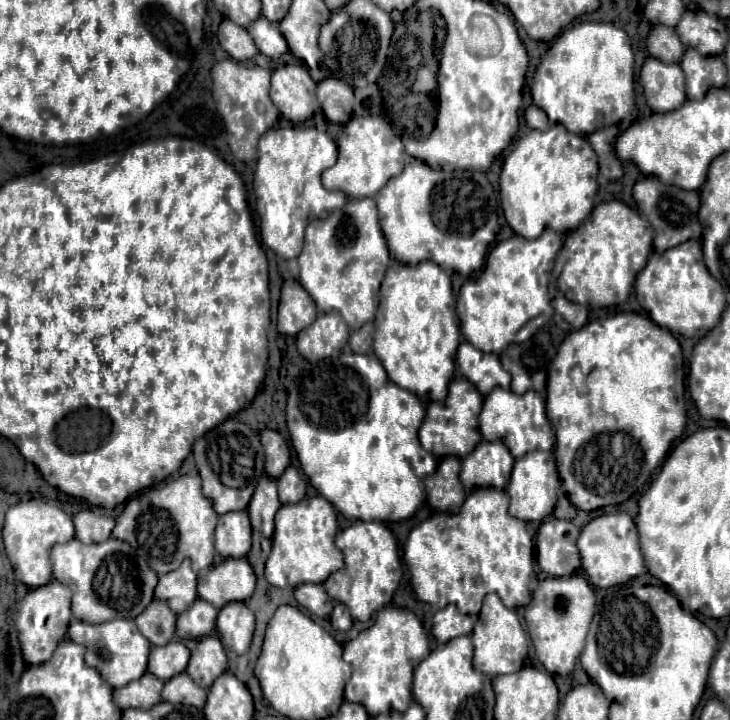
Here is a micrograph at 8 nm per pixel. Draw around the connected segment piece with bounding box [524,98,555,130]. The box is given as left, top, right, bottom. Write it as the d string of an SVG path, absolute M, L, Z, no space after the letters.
M534 98L533 104L526 108L526 114L524 114L524 116L526 116L526 124L528 124L530 128L536 128L536 130L548 130L549 127L555 125L550 124L548 114L534 104Z

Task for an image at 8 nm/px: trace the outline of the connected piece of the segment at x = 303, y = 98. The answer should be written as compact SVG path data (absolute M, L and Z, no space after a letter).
M282 66L272 72L270 100L280 114L298 124L314 114L316 82L310 78L306 66Z

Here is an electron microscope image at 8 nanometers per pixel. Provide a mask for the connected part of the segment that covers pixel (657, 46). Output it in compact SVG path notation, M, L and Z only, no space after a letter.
M654 26L646 40L646 48L652 58L660 58L662 62L680 62L684 54L684 46L670 26Z

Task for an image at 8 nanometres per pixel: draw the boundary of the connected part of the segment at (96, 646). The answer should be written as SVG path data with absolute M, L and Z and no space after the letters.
M116 618L102 624L86 624L80 620L72 620L68 628L68 638L76 644L86 646L86 664L96 668L112 688L126 686L146 672L150 642L140 634L134 620L130 618Z

